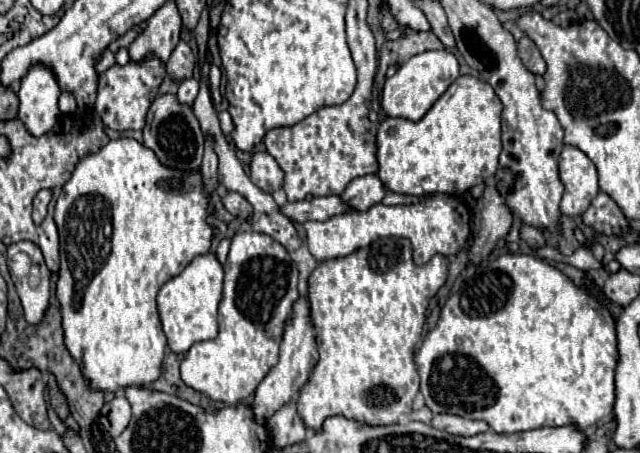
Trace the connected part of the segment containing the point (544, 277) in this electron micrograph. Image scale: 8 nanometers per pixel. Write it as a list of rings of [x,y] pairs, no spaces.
[[[505,253],[477,266],[477,272],[463,280],[461,288],[449,296],[445,306],[441,308],[439,322],[429,334],[423,338],[419,348],[413,354],[413,360],[417,364],[419,376],[421,376],[421,394],[425,398],[425,406],[433,414],[455,414],[463,416],[467,420],[483,420],[491,426],[491,430],[499,434],[511,434],[511,432],[525,432],[545,426],[565,426],[575,422],[579,430],[587,430],[595,426],[599,420],[605,420],[613,412],[613,372],[617,366],[617,338],[615,338],[615,320],[611,312],[601,306],[589,292],[575,286],[563,272],[553,268],[551,264],[529,254]]]

